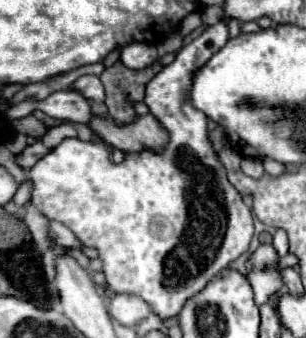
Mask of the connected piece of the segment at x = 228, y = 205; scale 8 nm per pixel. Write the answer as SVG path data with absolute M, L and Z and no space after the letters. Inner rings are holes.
M225 22L209 26L199 38L183 46L177 58L147 84L145 104L171 134L163 152L145 150L139 154L125 154L125 160L115 164L111 162L109 148L103 140L83 142L79 138L65 138L27 172L35 184L31 196L33 206L37 206L49 220L59 220L69 226L85 246L99 250L107 288L119 294L135 294L143 298L151 306L153 314L163 320L179 314L191 296L203 290L209 280L217 278L235 258L245 254L253 238L251 210L229 184L225 168L207 136L207 116L191 104L189 96L195 72L207 64L209 58L227 44L227 40L229 32Z

